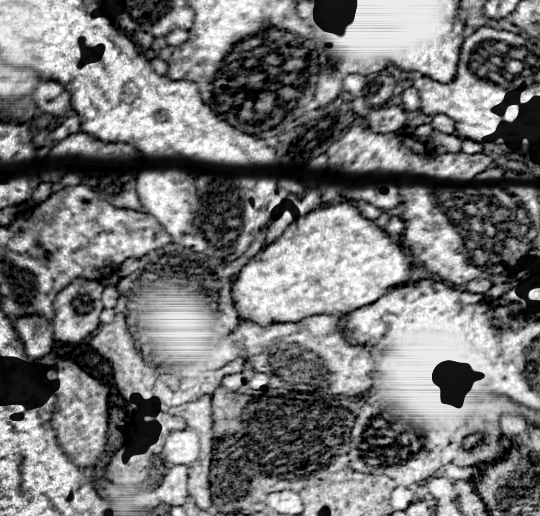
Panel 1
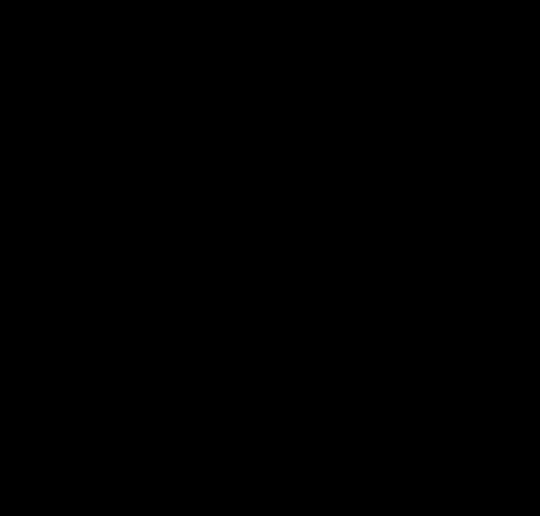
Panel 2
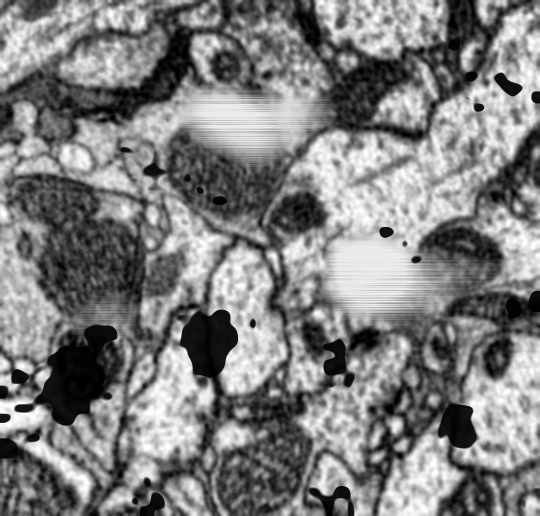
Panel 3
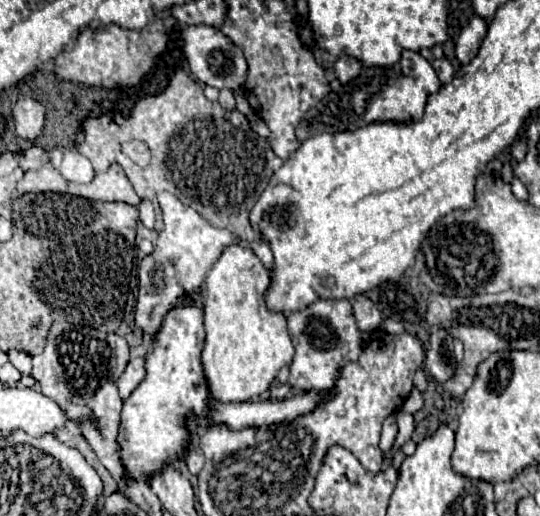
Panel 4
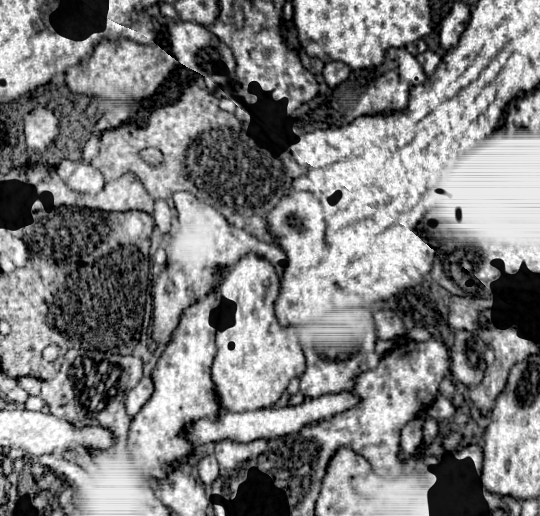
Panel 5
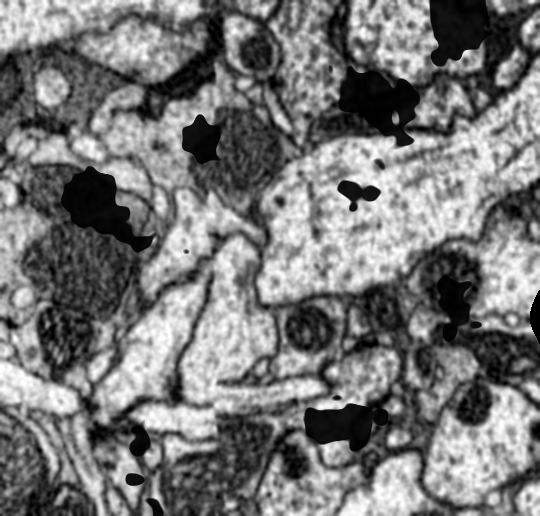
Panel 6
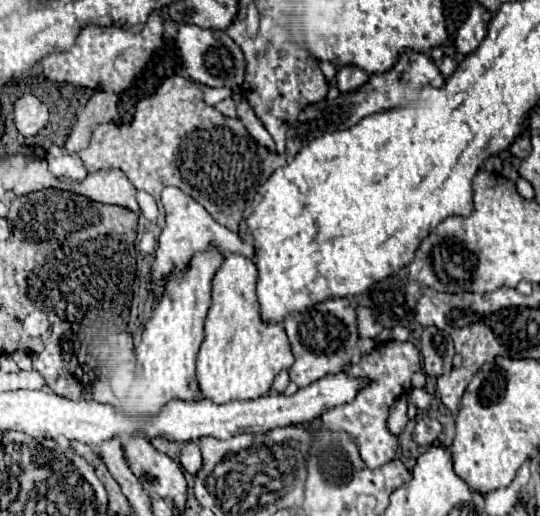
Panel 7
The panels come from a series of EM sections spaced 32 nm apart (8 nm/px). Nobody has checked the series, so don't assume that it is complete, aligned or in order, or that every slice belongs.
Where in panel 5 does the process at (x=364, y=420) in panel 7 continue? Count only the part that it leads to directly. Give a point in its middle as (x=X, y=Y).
(x=399, y=389)

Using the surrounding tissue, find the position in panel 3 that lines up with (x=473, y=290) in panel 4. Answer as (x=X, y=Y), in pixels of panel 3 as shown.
(x=468, y=285)

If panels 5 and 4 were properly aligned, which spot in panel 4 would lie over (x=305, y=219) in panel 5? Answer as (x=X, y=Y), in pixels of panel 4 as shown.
(x=285, y=212)

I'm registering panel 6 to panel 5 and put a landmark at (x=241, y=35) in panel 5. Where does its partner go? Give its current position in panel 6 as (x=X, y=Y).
(x=293, y=31)

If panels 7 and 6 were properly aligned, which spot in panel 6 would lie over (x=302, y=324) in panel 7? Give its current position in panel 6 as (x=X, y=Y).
(x=293, y=317)

